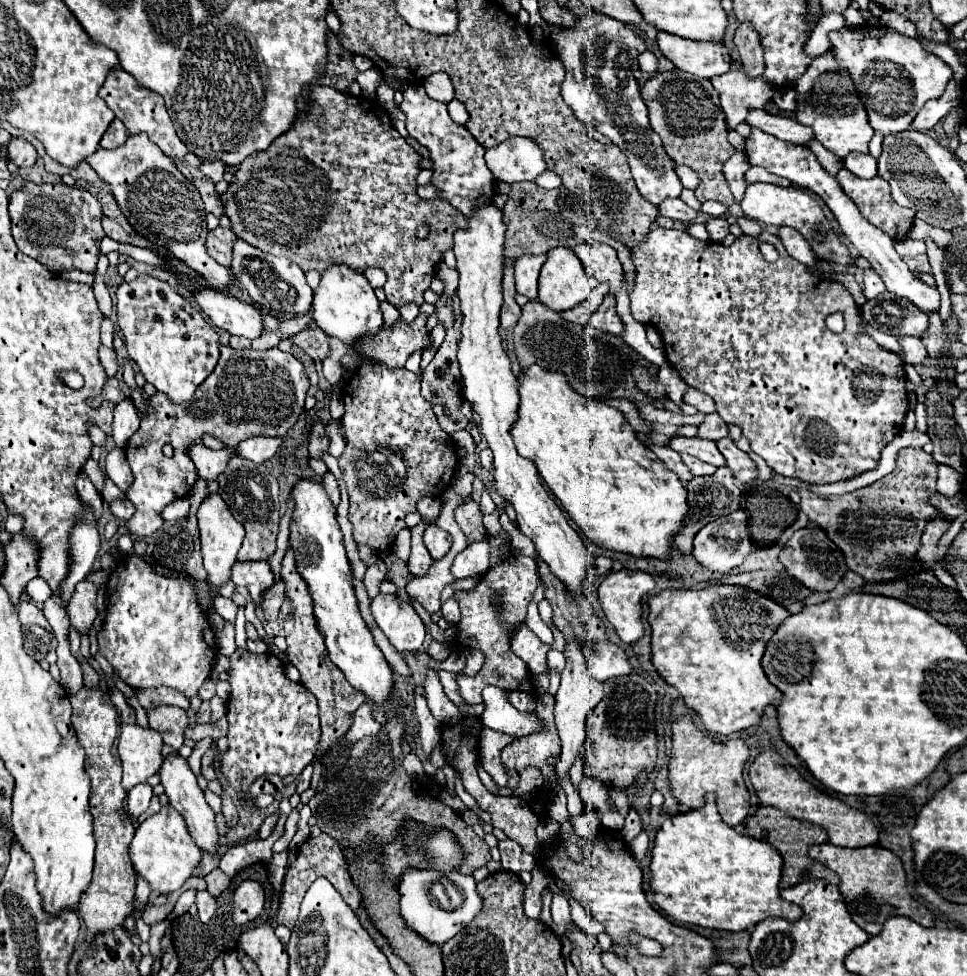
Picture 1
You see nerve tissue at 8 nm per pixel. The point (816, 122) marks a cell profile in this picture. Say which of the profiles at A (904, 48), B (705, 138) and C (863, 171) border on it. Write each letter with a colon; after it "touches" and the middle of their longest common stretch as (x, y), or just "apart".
A: touches (855, 89)
B: apart
C: touches (856, 151)

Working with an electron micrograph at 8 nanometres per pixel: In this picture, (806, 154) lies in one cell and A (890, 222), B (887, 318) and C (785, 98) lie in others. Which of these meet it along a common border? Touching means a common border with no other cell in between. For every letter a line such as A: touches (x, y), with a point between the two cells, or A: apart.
A: touches (861, 212)
B: touches (909, 301)
C: apart

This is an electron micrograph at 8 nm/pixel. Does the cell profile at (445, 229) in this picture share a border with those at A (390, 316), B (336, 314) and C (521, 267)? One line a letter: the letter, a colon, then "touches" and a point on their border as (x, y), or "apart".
A: touches (391, 303)
B: touches (345, 265)
C: apart

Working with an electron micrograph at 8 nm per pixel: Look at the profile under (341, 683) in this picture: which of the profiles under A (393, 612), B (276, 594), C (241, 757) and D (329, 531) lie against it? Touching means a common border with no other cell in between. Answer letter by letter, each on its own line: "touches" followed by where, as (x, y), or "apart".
A: apart
B: touches (285, 587)
C: touches (318, 716)
D: touches (319, 630)

